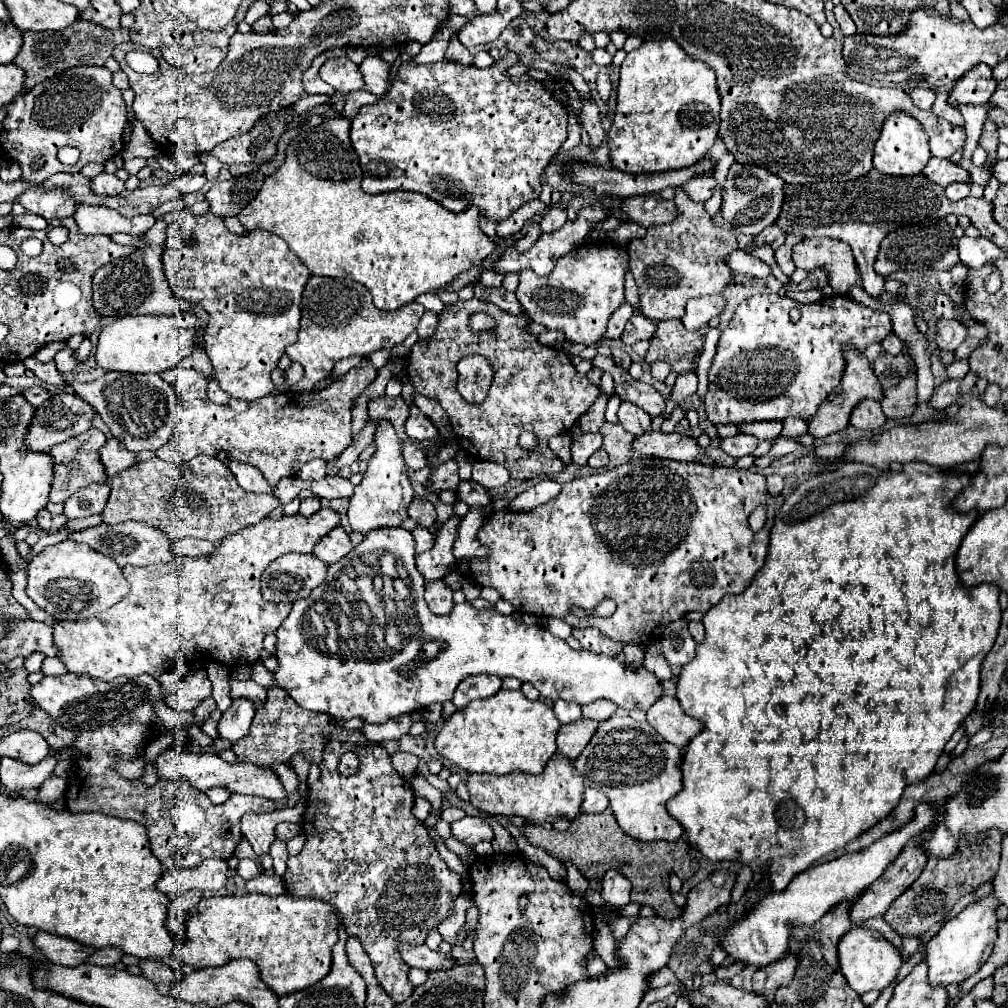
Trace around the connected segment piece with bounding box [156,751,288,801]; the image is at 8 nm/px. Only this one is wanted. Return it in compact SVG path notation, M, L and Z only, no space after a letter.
M164 751L156 759L156 771L158 771L158 777L164 777L164 779L184 777L188 783L192 783L200 791L206 791L206 789L216 787L216 785L226 785L232 793L264 797L264 799L272 799L272 801L282 801L282 799L288 797L282 781L278 779L278 775L272 769L264 769L260 765L252 765L252 763L244 763L244 761L236 763L236 765L230 765L230 763L222 761L216 753L194 755L194 753Z

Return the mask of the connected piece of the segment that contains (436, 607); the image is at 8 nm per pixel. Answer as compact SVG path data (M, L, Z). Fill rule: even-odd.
M442 579L438 581L426 581L426 603L430 607L430 611L434 615L448 615L452 609L452 589L448 589L448 585L444 585Z

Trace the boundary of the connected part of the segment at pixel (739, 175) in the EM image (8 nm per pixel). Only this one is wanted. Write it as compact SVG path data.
M732 163L724 187L722 187L722 217L726 223L734 227L734 231L742 235L758 235L762 229L772 225L776 217L780 215L780 207L784 201L784 181L772 173L768 173L764 167L756 165L740 165Z

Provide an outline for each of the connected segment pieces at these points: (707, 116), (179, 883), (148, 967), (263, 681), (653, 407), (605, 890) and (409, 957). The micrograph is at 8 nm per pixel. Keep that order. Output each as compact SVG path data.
M644 41L640 49L630 51L620 65L618 105L614 123L608 133L608 147L612 165L626 173L660 173L684 169L700 161L718 137L720 125L720 95L716 87L716 73L710 65L692 59L684 49L672 41Z
M206 859L194 869L164 869L156 883L156 889L164 895L186 893L190 889L198 891L218 891L226 885L228 863L220 859Z
M144 959L140 961L140 969L142 969L142 975L160 989L160 993L172 993L172 985L176 983L176 979L180 979L180 975L162 961Z
M257 661L252 664L252 676L251 679L256 683L268 688L270 686L276 686L277 683L273 678L273 674L270 673L264 665L262 665L262 661Z
M596 355L594 359L594 365L604 369L604 371L610 371L612 377L614 377L614 387L616 387L616 395L624 401L632 401L632 403L638 403L640 407L644 407L648 413L652 413L652 417L658 417L658 415L664 415L664 399L662 395L648 383L642 383L642 381L636 381L634 377L630 377L630 373L626 371L620 371L616 365L614 365L614 359L612 357L604 357L604 355Z
M608 869L604 873L604 877L602 877L600 895L610 905L624 907L624 905L630 903L630 889L632 889L632 885L630 885L630 881L624 875L620 875L616 869Z
M398 945L404 961L410 967L418 967L422 971L440 971L440 969L452 969L454 959L450 955L442 955L438 951L428 949L426 945Z

